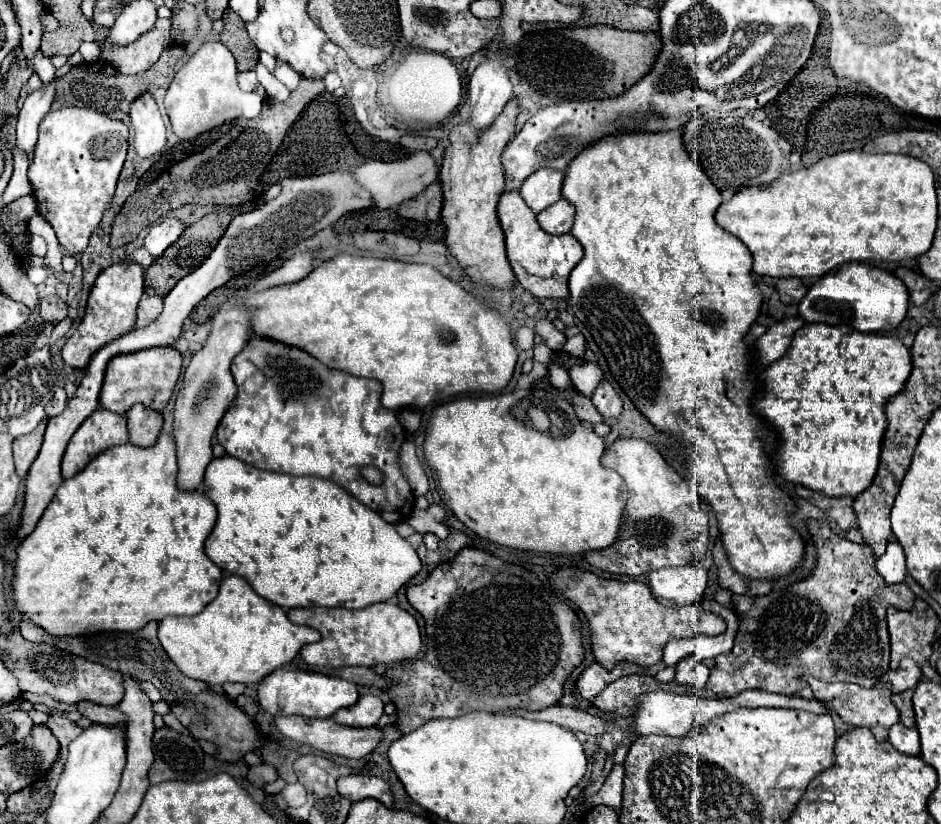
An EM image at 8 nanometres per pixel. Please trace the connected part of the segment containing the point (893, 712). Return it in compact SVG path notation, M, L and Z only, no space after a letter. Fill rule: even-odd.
M815 680L811 688L813 688L815 698L817 700L827 700L829 706L841 716L843 722L847 722L849 726L869 728L877 740L887 740L889 728L895 722L899 722L899 712L891 704L891 692L885 690L885 688L861 688L857 684L845 684L845 682L825 684L825 682L819 682L819 680Z

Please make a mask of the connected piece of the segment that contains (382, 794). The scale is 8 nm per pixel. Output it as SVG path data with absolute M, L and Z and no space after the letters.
M361 774L345 776L337 780L337 790L341 796L349 796L353 802L363 800L363 798L375 798L387 808L393 808L391 788L385 780L377 776L361 776Z

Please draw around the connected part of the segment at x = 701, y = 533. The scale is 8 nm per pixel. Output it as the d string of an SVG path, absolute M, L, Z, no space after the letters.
M637 438L615 440L603 454L603 466L621 474L629 490L629 500L623 510L623 526L619 530L617 542L605 550L595 550L585 554L585 560L591 566L611 574L639 576L655 572L665 566L685 566L689 562L699 562L705 556L709 542L709 518L703 508L703 502L697 490L687 480L683 480L649 442Z

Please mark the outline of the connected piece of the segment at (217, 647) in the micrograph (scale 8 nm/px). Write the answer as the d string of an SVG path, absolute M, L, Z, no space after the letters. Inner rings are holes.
M225 576L219 596L209 602L201 614L169 616L159 622L159 642L173 664L189 678L207 684L261 682L277 668L291 664L305 644L321 640L321 634L309 626L289 622L285 610L257 596L241 576Z

